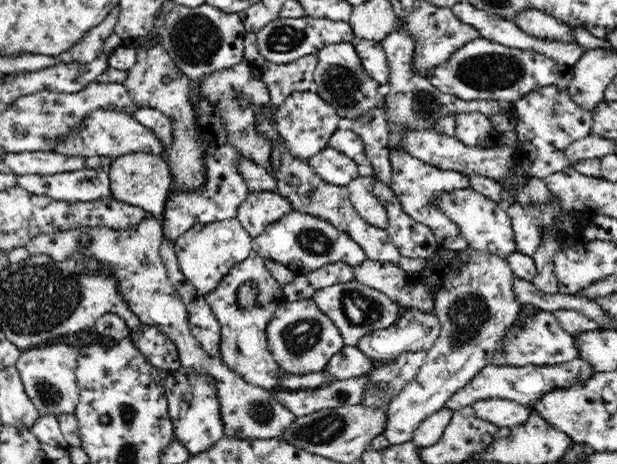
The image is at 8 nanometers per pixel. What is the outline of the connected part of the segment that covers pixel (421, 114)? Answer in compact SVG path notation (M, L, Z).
M396 29L388 34L388 38L382 40L382 49L386 53L389 62L389 93L384 96L384 109L389 125L389 146L401 152L408 154L404 147L406 134L410 130L432 130L438 122L445 116L454 114L480 112L486 116L505 115L513 111L513 103L504 103L498 100L466 100L444 94L438 90L426 75L422 75L414 69L414 50L415 41L408 34L408 30Z

